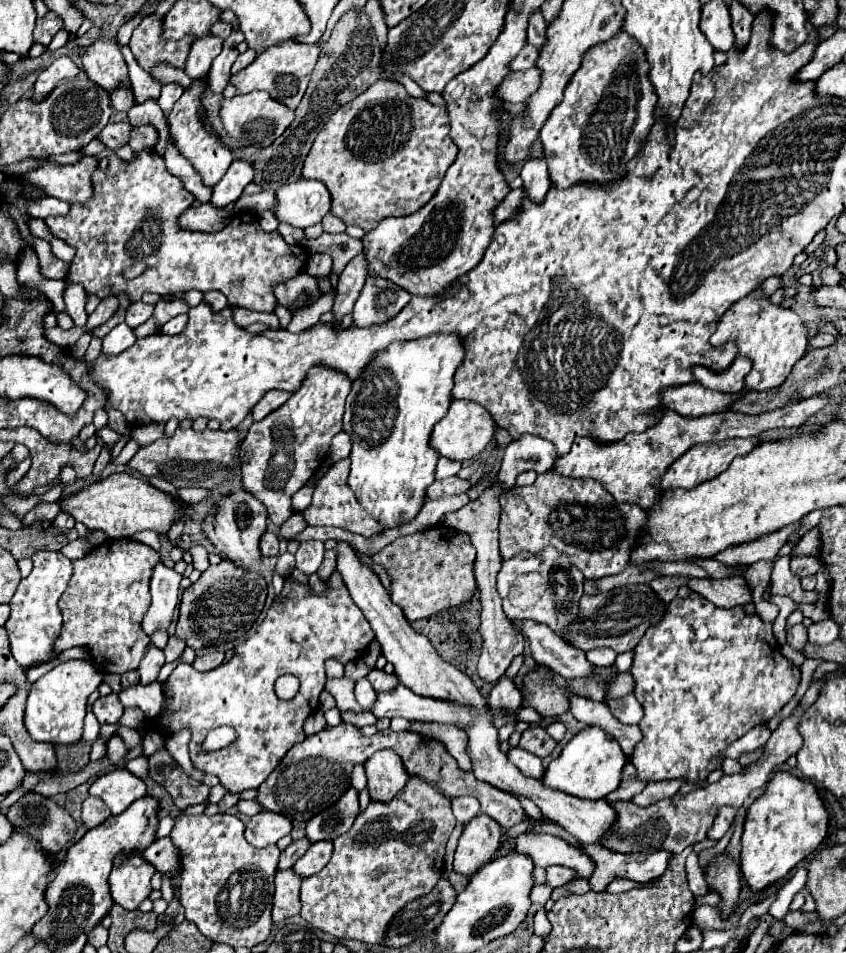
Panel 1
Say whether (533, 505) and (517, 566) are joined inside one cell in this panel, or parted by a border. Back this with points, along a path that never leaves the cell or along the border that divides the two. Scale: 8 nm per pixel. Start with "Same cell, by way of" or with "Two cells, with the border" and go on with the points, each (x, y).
Two cells, with the border (504, 561), (513, 558), (513, 556), (525, 550), (538, 552), (543, 550), (545, 546), (554, 546), (563, 554), (569, 556), (574, 565)

